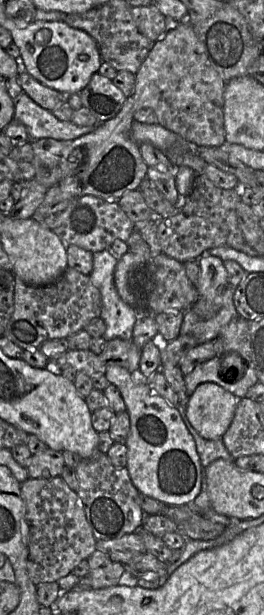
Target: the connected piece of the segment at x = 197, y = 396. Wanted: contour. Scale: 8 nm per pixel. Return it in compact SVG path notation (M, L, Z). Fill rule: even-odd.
M202 383L188 396L185 418L207 439L221 439L228 430L240 398L216 383Z

